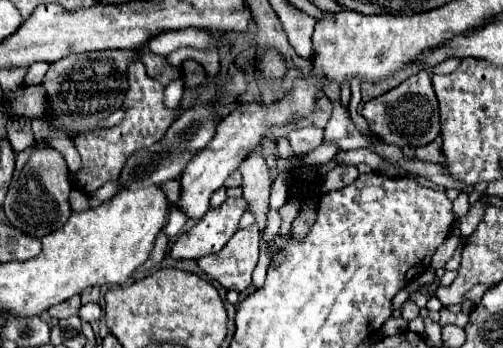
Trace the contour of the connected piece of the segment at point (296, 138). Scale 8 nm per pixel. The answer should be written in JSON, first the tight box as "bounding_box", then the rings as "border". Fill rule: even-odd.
{"bounding_box":[288,126,324,156],"border":[[[314,126],[294,128],[288,134],[288,140],[290,140],[296,156],[304,156],[304,154],[312,152],[314,148],[318,148],[322,144],[322,138],[324,138],[324,130],[322,128],[314,128]]]}

